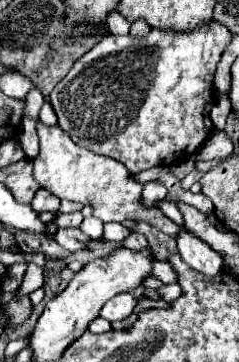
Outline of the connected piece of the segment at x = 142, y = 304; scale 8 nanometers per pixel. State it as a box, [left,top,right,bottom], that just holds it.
[135,296,169,314]

